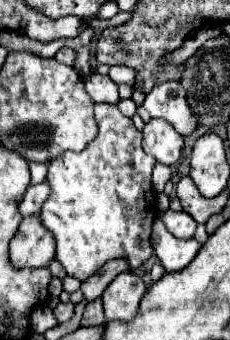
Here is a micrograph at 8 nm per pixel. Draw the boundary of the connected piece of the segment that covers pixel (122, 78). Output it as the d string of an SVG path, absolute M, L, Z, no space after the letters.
M113 66L113 68L111 68L111 72L109 72L109 76L111 76L111 78L113 78L113 82L117 82L117 84L127 84L127 86L133 86L133 78L135 78L137 74L133 72L133 68Z

